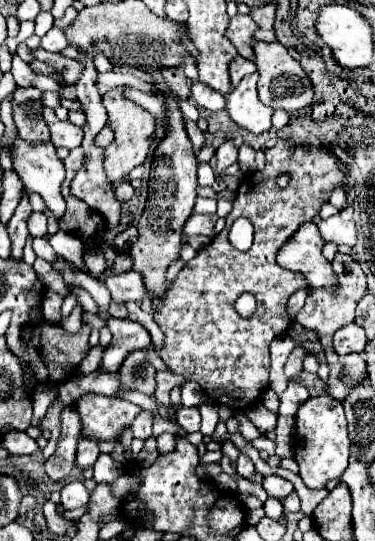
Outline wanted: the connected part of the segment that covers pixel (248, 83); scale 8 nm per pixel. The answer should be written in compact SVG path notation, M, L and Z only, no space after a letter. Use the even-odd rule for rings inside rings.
M257 72L245 76L239 82L239 86L233 88L231 94L227 96L227 112L231 120L253 134L267 132L271 128L273 116L273 108L265 108L265 104L261 104L257 98L255 90L257 78L259 78Z

